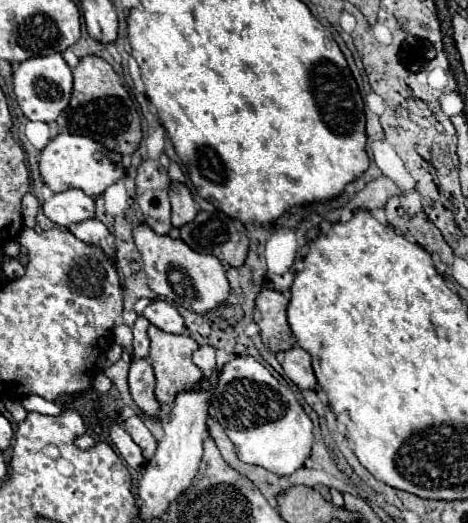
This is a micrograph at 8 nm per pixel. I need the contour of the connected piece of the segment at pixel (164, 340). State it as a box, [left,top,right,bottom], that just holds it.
[149,325,203,405]

